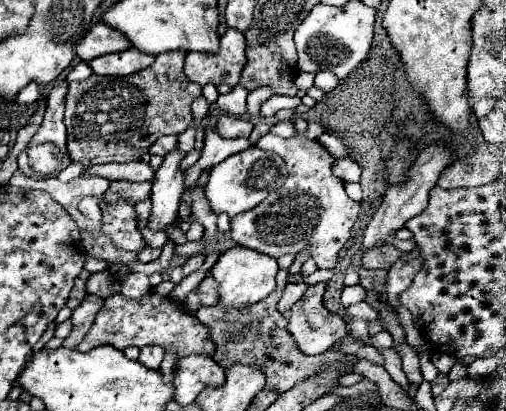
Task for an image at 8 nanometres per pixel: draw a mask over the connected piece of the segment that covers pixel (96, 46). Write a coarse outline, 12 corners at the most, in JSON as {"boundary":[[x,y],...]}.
{"boundary":[[96,23],[76,47],[82,61],[120,53],[132,43],[106,23]]}

